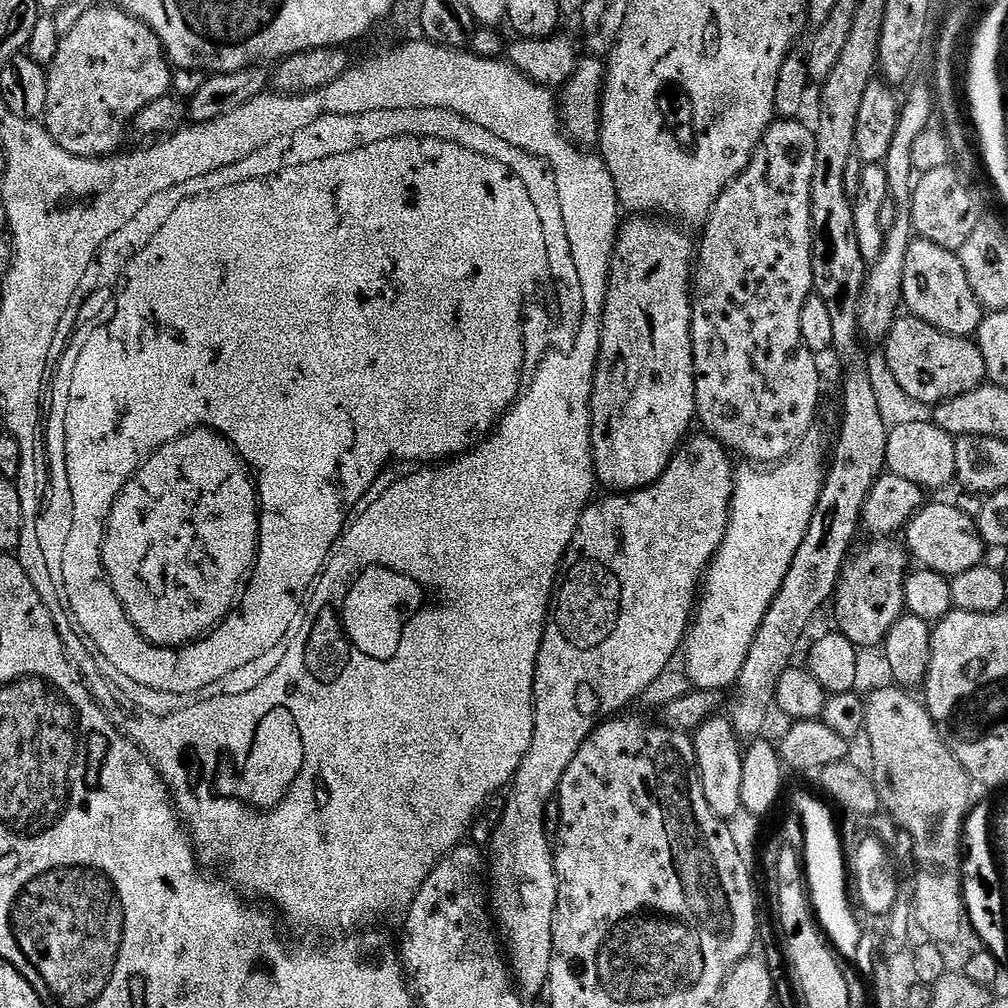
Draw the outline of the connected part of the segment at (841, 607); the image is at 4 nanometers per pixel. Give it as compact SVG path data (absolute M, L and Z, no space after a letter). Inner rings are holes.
M876 538L864 549L853 551L844 562L840 581L836 583L836 624L840 635L847 638L857 649L879 649L894 622L905 615L904 581L910 571L910 556L888 538Z

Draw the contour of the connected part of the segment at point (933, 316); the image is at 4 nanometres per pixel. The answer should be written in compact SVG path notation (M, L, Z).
M913 239L912 245L906 250L906 262L902 274L902 304L911 315L918 317L922 322L934 326L951 336L965 338L975 337L980 323L984 321L985 309L976 301L974 290L970 290L970 282L966 278L966 270L962 270L959 255L929 240Z

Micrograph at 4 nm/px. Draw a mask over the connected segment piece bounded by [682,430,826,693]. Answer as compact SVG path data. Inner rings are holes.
M812 430L789 456L784 456L775 464L744 462L741 465L741 468L739 465L735 469L732 481L728 529L706 573L694 623L682 645L684 672L692 683L689 685L701 692L723 693L735 685L742 670L742 662L746 662L746 654L750 654L750 646L754 646L758 626L762 626L762 618L766 618L778 590L782 590L790 562L794 562L794 554L798 554L798 546L802 546L802 538L806 538L810 518L814 518L820 491L824 489L826 452L824 456L824 444L816 430Z

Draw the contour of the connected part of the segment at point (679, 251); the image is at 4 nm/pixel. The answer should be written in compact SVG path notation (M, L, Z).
M636 214L631 218L625 219L621 223L617 234L616 244L612 248L612 265L608 267L608 289L604 295L604 315L600 318L600 356L596 359L596 377L592 379L592 461L596 467L596 478L601 485L605 484L608 490L616 494L625 492L635 492L637 488L647 488L649 484L653 484L659 476L664 473L666 466L672 461L672 455L676 453L682 441L689 435L688 427L691 426L692 420L697 419L696 415L696 367L694 366L694 354L692 353L692 296L690 295L690 277L694 272L694 244L688 241L688 236L684 232L679 232L675 228L675 223L669 222L664 218L653 218L648 214Z

